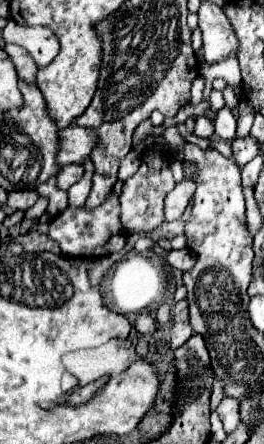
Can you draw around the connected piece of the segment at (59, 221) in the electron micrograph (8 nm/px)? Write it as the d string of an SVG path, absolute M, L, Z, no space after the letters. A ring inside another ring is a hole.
M111 190L111 196L107 196L107 200L93 210L87 210L85 206L65 208L49 222L47 234L61 246L61 252L65 256L101 258L119 252L125 246L125 236L121 232L121 222L119 222L119 196L115 194L115 190Z

